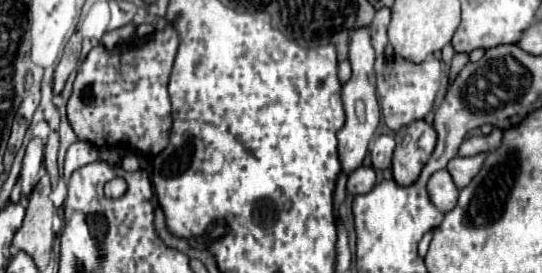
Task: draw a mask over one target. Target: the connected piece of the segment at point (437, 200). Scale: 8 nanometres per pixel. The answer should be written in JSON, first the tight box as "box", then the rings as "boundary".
{"box":[427,169,459,213],"boundary":[[[441,169],[441,171],[431,175],[431,179],[427,183],[427,193],[429,193],[431,203],[441,213],[449,213],[457,205],[459,189],[453,183],[453,177],[451,177],[451,173],[447,169]]]}

